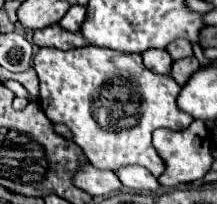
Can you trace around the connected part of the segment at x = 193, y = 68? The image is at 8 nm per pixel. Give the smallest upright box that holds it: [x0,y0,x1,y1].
[170,56,200,86]

